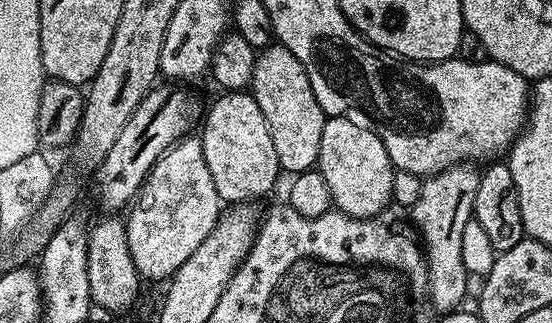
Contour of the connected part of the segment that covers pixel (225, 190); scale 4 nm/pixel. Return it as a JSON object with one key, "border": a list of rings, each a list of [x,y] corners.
{"border":[[[228,90],[220,95],[224,96],[213,102],[212,109],[204,120],[204,133],[199,133],[198,136],[206,166],[210,166],[210,178],[214,178],[214,190],[218,190],[221,201],[224,202],[256,202],[252,200],[266,195],[275,186],[276,179],[282,176],[278,150],[274,150],[274,142],[270,138],[270,126],[266,126],[266,118],[262,118],[262,110],[258,110],[258,102],[251,91]]]}

